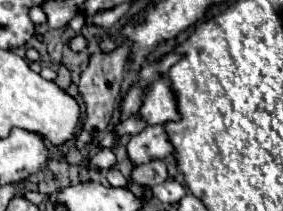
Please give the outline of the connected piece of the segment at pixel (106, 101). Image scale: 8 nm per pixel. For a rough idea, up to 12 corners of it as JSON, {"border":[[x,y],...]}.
{"border":[[131,42],[95,52],[77,90],[85,120],[77,150],[111,122]]}

